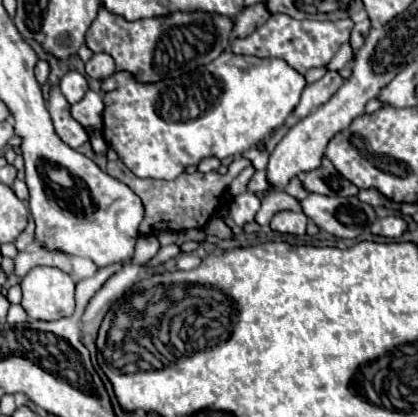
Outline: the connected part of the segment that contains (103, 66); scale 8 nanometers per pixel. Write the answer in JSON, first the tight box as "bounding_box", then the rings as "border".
{"bounding_box":[85,53,115,79],"border":[[[93,53],[93,57],[85,63],[85,71],[93,79],[103,79],[103,75],[111,75],[111,71],[115,71],[115,61],[107,53]]]}

